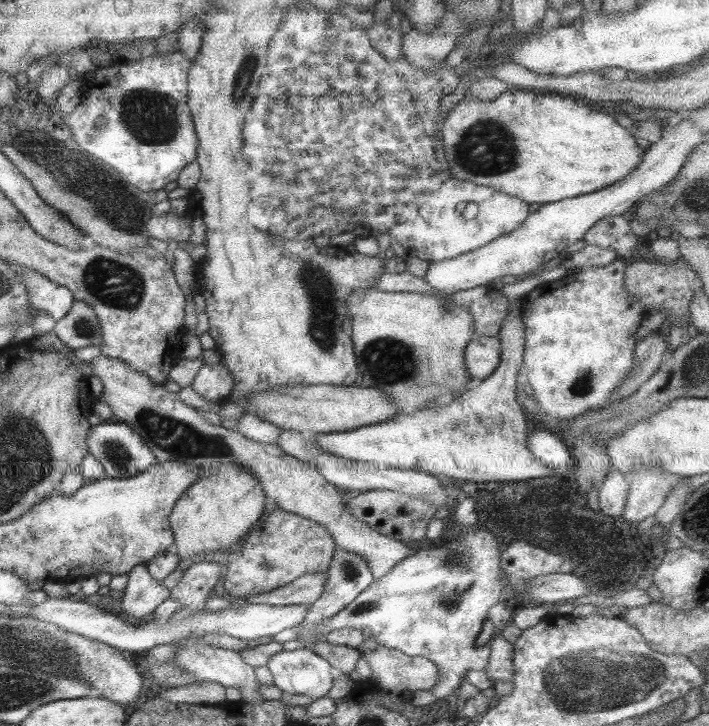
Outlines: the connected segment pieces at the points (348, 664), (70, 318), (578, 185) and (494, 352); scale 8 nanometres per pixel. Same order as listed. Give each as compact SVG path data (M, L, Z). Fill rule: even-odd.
M318 638L313 652L329 662L336 674L352 675L356 670L357 660L363 656L357 649L346 646L335 646L326 642L323 638Z
M75 300L66 316L56 321L51 338L60 338L62 344L75 351L85 346L100 346L102 330L93 308Z
M510 89L503 92L498 98L491 101L468 98L462 100L462 102L456 104L456 106L448 111L448 115L446 115L446 119L444 119L442 127L440 127L444 154L446 154L446 160L448 160L448 164L450 164L448 172L452 172L450 178L470 180L470 182L474 182L476 185L492 188L493 190L498 190L498 192L506 193L510 196L517 196L524 202L541 205L598 192L619 182L619 180L628 176L640 164L645 151L638 146L636 138L634 138L630 130L616 122L616 118L612 118L612 116L608 116L608 114L600 114L600 112L612 112L611 109L600 108L598 112L592 112L592 110L590 110L590 108L592 108L591 106L587 104L586 106L582 106L582 104L584 103L580 102L580 104L578 104L578 101L564 96L532 94L532 92L524 92L517 89Z
M479 336L468 343L464 360L470 379L485 380L500 364L500 339L498 336Z

